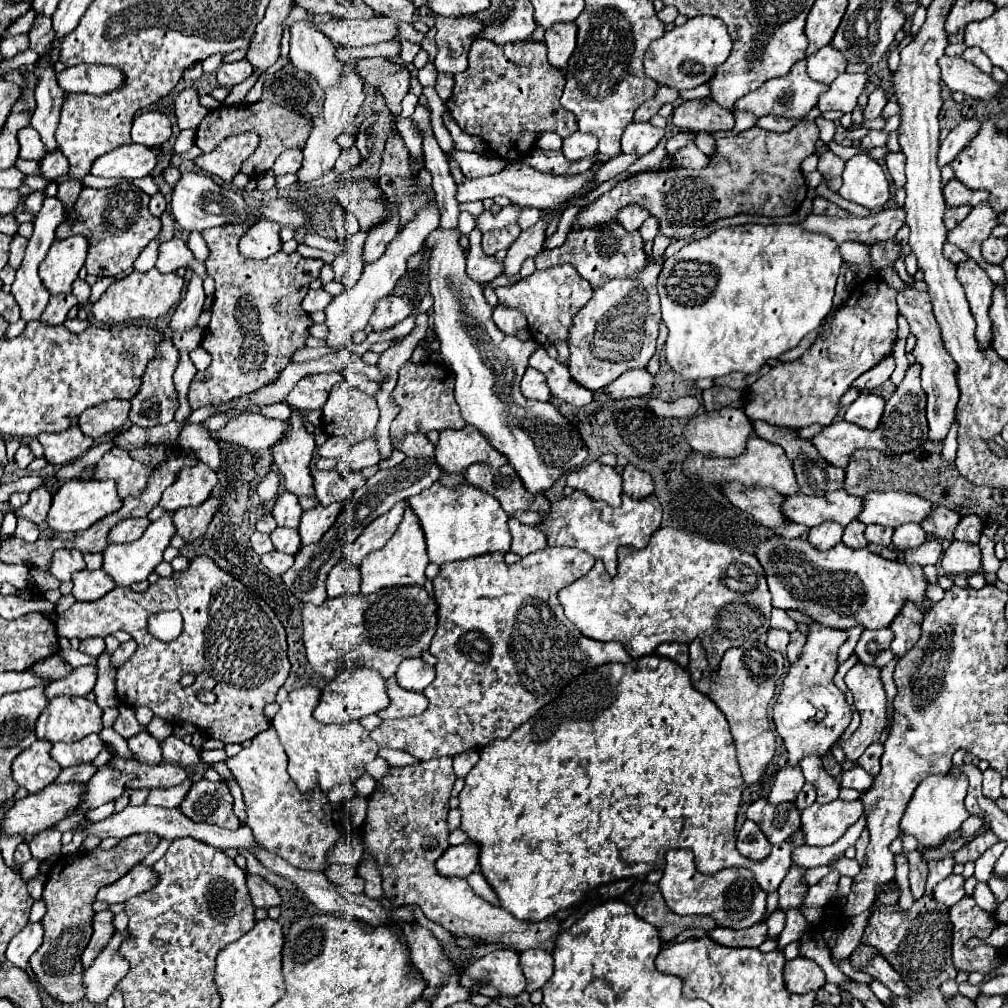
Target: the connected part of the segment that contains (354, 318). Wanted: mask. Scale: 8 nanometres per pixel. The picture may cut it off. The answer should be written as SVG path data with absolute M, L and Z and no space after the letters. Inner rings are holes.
M430 203L424 211L420 211L420 213L416 215L416 219L412 219L412 221L394 237L394 241L390 241L386 253L384 253L378 261L364 265L364 273L362 273L360 281L356 283L356 287L346 289L342 295L338 295L338 297L324 309L324 313L326 313L324 325L328 327L326 347L328 347L330 351L336 353L336 351L346 349L346 347L352 343L352 335L368 325L368 319L370 319L370 315L374 313L376 301L382 299L382 297L386 297L386 295L394 289L396 281L406 273L406 261L408 261L408 257L414 255L414 253L418 253L418 249L422 249L422 243L426 241L426 237L428 237L434 229L438 229L438 221L440 221L438 207L436 207L436 203Z

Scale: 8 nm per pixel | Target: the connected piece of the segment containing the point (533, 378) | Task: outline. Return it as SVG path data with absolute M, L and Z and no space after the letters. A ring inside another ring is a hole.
M532 367L526 369L524 379L520 383L520 389L528 399L538 399L538 401L548 401L550 399L550 389L546 385L546 377Z

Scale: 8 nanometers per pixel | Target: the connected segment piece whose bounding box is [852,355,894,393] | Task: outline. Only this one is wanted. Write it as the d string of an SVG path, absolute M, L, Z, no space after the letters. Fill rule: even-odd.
M888 355L886 359L882 359L880 365L876 365L874 369L870 369L868 373L860 375L860 377L852 383L852 387L856 387L860 393L870 393L872 389L880 387L880 385L892 375L892 371L894 371L894 357Z

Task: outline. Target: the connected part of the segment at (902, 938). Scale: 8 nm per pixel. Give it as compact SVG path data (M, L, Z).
M924 893L922 899L914 901L914 905L904 911L898 905L876 909L868 927L864 929L862 943L878 949L878 953L898 969L902 981L912 991L928 991L938 989L946 979L956 979L956 969L952 965L952 925L948 917L948 907L938 905L932 895Z

